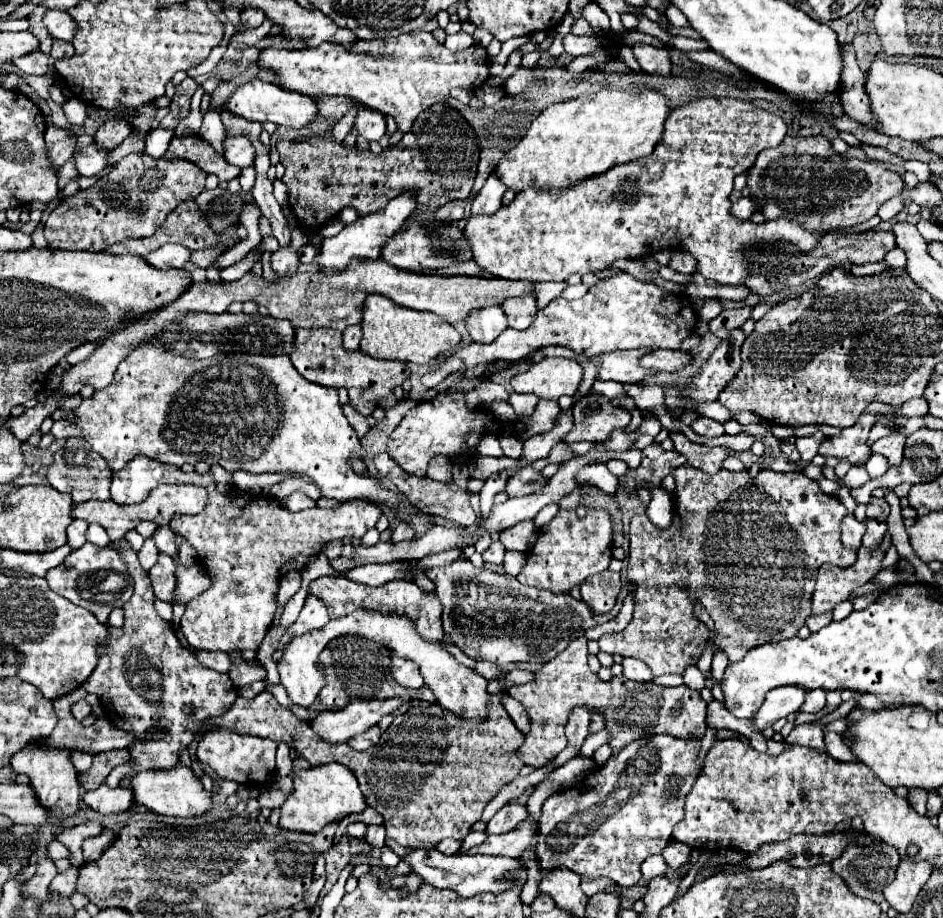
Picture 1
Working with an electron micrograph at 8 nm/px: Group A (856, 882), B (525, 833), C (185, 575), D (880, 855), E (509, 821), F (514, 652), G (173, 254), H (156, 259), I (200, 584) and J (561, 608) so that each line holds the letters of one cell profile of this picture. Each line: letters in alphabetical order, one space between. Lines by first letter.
A D
B
C I
E
F J
G H

